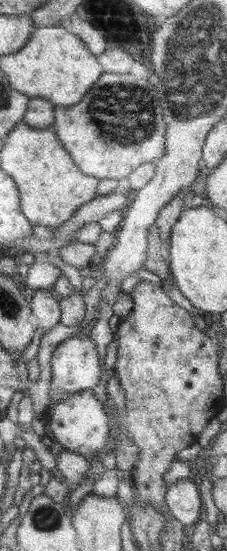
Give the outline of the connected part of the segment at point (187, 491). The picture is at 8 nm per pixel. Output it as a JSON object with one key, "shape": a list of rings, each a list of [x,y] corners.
{"shape":[[[179,479],[176,483],[167,488],[165,501],[172,516],[183,525],[195,524],[200,516],[199,483],[195,479]]]}

